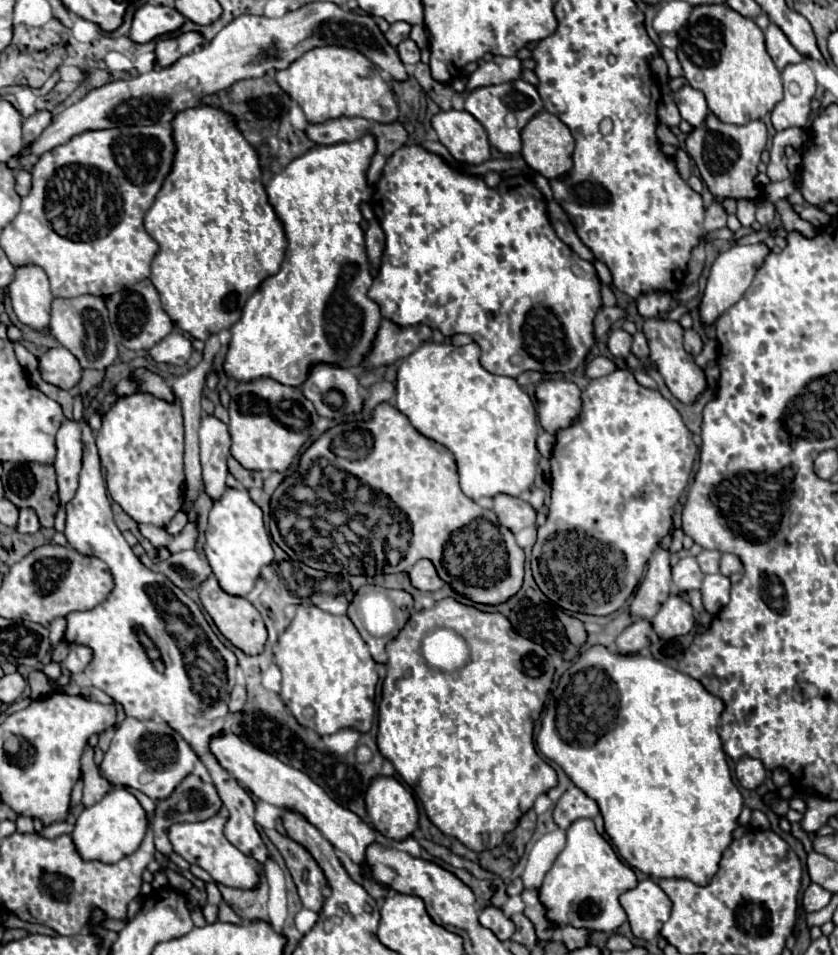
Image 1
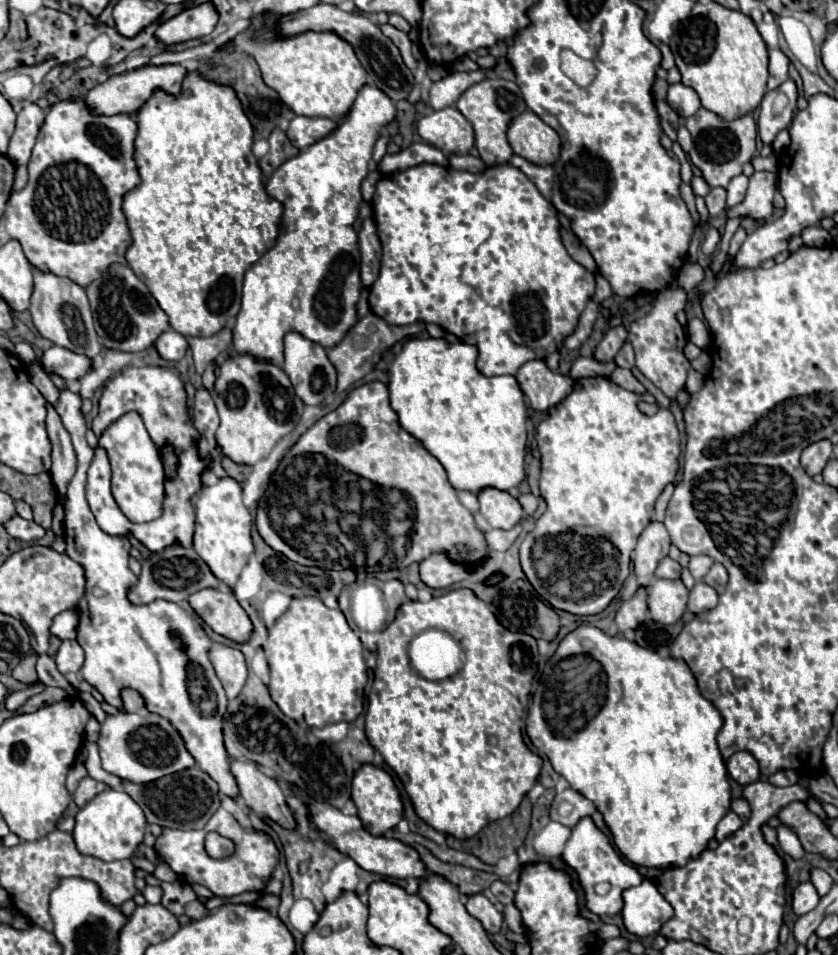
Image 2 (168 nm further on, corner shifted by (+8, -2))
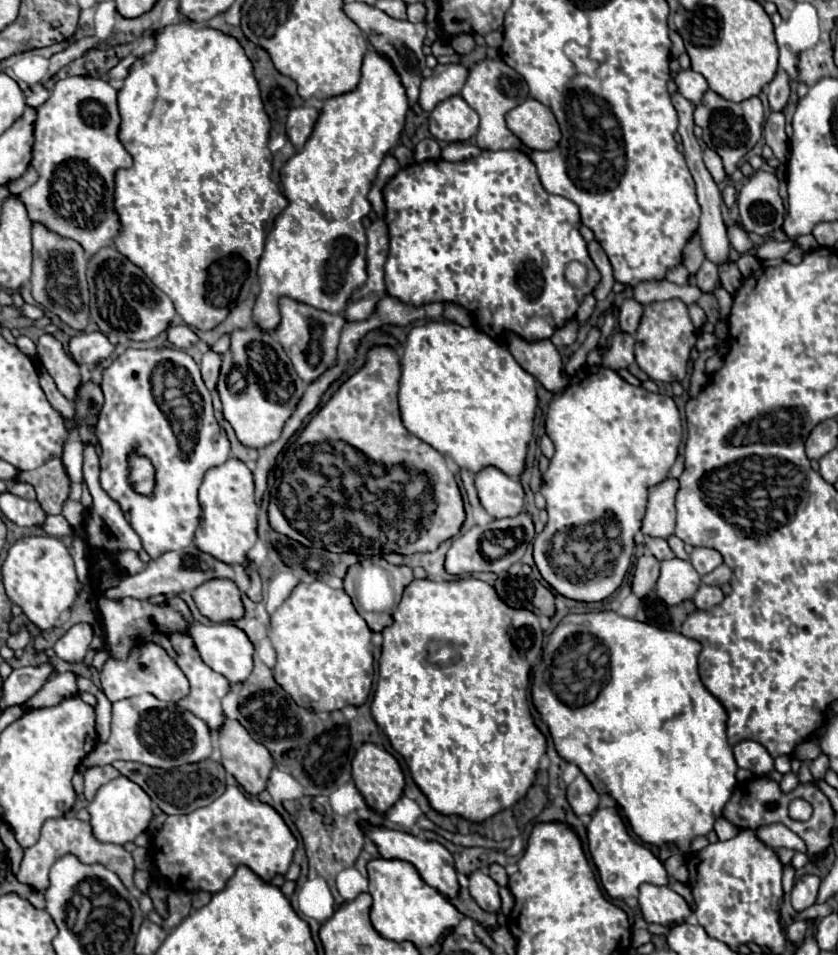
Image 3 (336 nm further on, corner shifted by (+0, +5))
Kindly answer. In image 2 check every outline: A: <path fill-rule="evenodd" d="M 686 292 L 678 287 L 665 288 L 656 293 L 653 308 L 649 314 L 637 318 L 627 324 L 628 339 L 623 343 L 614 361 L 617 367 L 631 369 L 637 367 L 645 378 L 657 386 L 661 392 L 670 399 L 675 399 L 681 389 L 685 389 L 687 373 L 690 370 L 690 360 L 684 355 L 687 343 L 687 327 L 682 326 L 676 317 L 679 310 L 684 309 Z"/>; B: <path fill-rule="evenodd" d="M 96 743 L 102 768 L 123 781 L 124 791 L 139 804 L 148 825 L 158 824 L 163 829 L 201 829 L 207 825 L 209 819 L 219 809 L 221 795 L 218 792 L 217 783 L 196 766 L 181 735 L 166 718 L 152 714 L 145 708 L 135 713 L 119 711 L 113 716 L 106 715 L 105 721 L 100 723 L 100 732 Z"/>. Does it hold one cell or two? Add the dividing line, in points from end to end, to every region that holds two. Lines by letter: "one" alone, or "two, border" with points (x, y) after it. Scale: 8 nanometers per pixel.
A: two, border (627, 340), (632, 345), (636, 365)
B: two, border (195, 765), (163, 775), (153, 782), (133, 783), (125, 779), (122, 780)

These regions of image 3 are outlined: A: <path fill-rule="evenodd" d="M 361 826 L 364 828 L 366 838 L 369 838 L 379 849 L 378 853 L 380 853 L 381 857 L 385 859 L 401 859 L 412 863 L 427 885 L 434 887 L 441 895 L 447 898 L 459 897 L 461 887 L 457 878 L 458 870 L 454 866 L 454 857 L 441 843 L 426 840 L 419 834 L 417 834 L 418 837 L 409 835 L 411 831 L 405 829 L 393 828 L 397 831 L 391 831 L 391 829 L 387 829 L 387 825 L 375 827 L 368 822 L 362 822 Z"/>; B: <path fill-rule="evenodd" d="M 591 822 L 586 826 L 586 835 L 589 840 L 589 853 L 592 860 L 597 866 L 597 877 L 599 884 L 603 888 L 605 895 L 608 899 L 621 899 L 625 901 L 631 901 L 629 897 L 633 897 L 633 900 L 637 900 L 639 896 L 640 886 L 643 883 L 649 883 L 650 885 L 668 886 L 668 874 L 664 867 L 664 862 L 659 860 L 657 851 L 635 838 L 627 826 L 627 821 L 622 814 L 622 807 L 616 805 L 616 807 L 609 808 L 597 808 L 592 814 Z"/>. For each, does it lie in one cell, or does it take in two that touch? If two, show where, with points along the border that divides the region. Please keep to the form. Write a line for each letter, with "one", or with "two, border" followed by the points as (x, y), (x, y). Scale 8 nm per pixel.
A: one
B: one

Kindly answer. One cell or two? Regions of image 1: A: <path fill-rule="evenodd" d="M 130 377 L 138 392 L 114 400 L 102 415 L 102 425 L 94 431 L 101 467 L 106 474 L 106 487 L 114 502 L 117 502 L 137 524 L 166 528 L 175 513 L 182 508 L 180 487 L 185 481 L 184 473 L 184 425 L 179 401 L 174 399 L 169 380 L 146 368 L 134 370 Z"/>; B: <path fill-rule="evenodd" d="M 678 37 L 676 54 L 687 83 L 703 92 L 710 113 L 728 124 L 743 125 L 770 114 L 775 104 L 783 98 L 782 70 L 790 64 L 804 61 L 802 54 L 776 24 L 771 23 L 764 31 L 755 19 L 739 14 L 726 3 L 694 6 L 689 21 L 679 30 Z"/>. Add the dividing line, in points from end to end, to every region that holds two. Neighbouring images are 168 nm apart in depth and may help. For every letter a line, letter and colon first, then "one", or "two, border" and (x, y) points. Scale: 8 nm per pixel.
A: two, border (138, 391), (142, 390), (152, 393), (156, 397), (169, 402), (174, 400)
B: two, border (764, 31), (766, 52), (781, 71)

